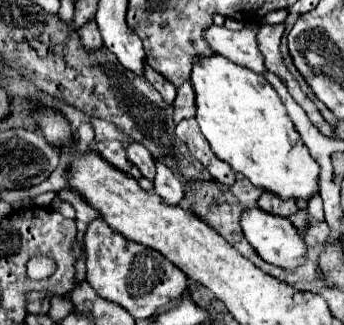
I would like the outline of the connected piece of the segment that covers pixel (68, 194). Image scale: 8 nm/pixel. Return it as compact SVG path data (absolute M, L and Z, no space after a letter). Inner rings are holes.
M64 188L64 190L60 190L60 198L62 200L66 200L66 202L70 202L74 208L76 208L76 226L78 226L78 242L80 242L80 246L82 246L82 238L84 238L84 230L86 230L86 226L88 226L88 222L92 222L94 218L98 218L100 214L92 208L92 206L88 206L76 192L72 192L70 188Z

